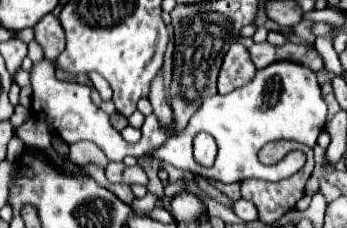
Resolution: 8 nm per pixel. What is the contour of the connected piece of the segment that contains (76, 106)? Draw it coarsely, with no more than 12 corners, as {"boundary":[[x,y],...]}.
{"boundary":[[33,65],[33,115],[69,145],[93,141],[109,161],[163,145],[155,115],[127,143],[87,85]]}

